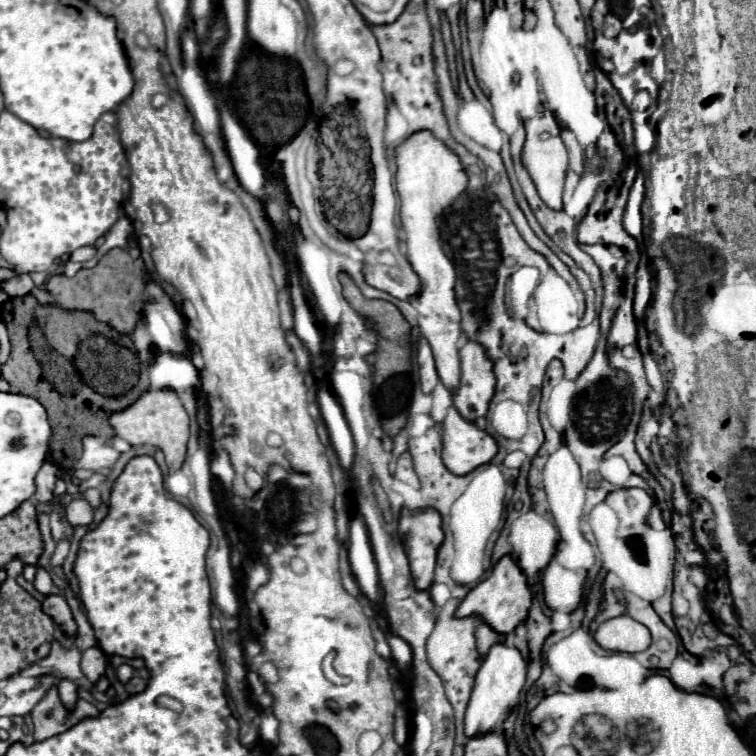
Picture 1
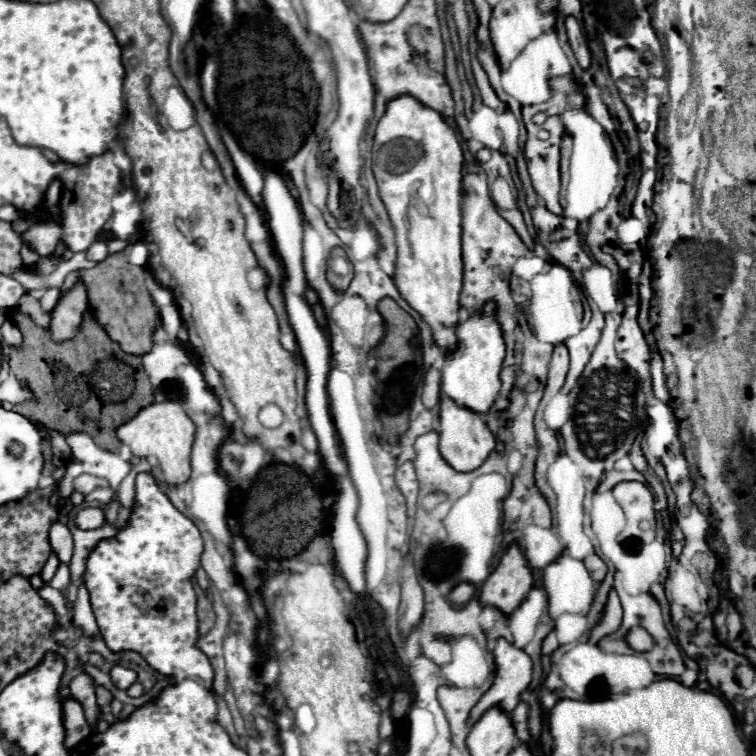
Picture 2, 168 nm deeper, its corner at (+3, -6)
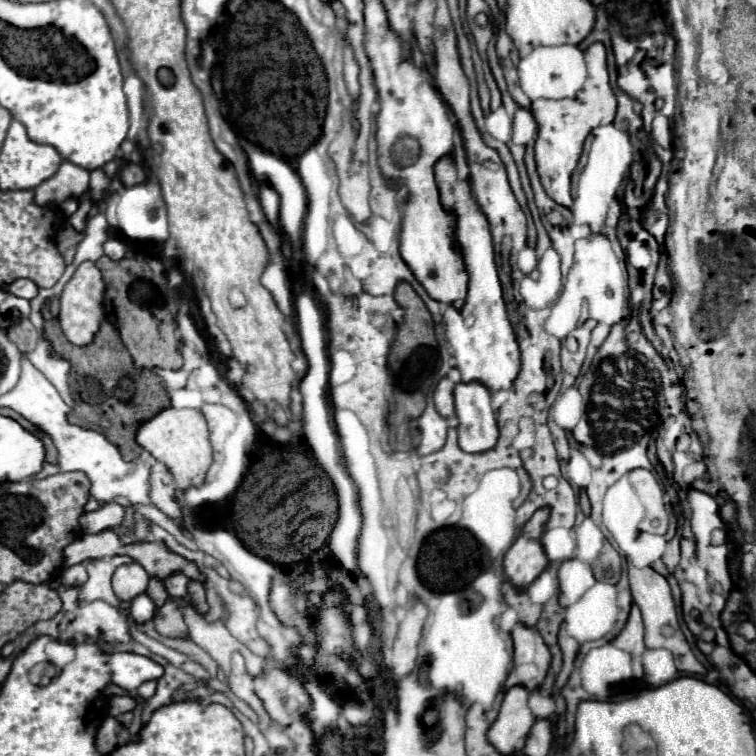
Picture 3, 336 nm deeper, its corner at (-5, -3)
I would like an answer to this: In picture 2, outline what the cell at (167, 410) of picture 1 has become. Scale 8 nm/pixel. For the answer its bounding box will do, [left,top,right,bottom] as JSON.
[117,400,195,484]

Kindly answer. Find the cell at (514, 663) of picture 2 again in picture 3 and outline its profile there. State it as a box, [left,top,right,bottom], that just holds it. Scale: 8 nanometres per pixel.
[505,623,551,691]

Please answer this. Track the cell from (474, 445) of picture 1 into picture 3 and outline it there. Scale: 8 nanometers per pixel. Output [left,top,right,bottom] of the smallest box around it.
[455,383,499,453]

